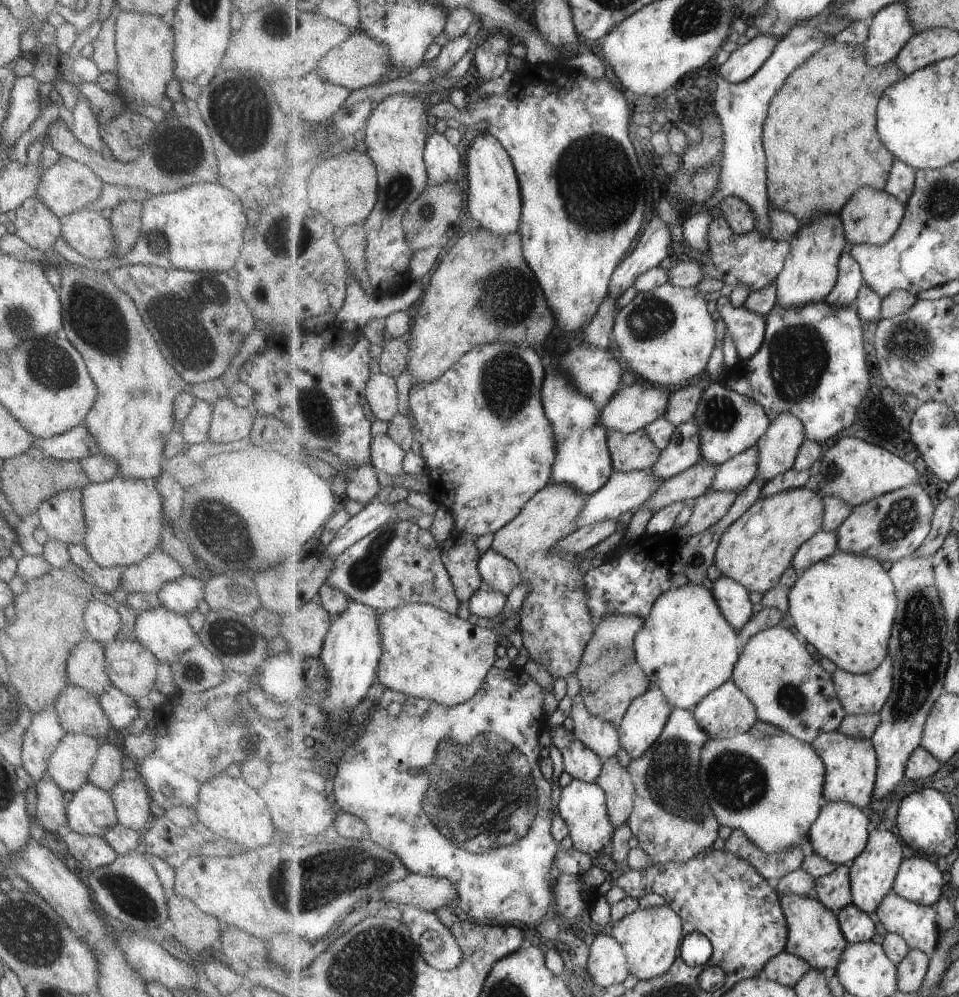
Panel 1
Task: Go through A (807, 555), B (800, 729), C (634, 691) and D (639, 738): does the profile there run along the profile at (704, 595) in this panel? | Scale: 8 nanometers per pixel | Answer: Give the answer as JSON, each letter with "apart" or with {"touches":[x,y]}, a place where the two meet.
{"A":"apart","B":{"touches":[737,662]},"C":{"touches":[637,659]},"D":{"touches":[664,695]}}

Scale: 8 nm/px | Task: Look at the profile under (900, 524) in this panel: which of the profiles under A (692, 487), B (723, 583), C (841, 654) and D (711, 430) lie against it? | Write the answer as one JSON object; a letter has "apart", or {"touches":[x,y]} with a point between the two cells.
{"A":"apart","B":"apart","C":{"touches":[859,554]},"D":"apart"}

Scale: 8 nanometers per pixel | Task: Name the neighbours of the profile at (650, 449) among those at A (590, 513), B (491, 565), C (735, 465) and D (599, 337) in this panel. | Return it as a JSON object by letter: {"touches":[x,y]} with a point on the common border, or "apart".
{"A":{"touches":[632,470]},"B":"apart","C":"apart","D":"apart"}

